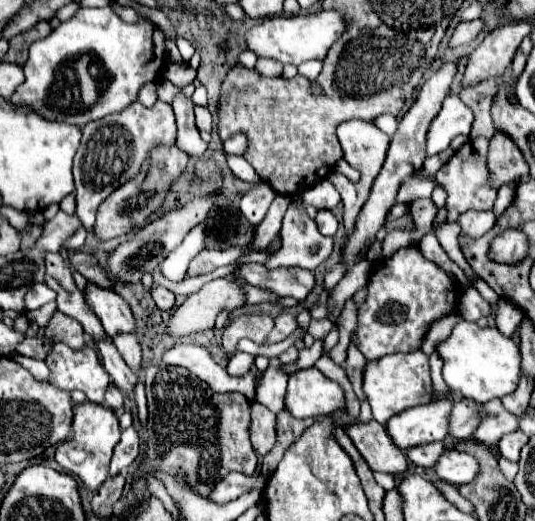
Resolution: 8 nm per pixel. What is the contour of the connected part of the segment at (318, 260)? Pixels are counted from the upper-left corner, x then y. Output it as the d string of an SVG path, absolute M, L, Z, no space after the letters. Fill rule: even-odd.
M296 204L288 206L288 212L282 222L282 248L274 252L264 268L274 270L278 266L298 266L306 270L314 270L320 266L332 252L332 238L326 238L318 232L316 222L298 210Z

